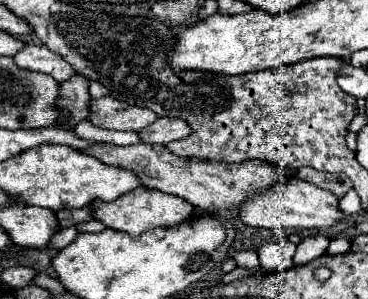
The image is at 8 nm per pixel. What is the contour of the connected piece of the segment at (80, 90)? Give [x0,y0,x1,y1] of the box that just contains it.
[60,73,90,123]

